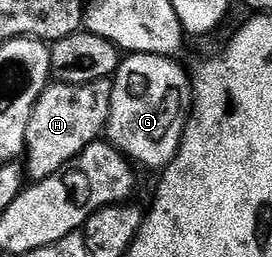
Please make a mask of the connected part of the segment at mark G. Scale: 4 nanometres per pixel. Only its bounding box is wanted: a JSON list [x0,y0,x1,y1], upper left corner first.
[105,53,193,171]

